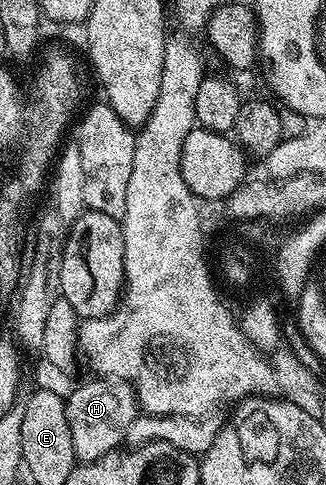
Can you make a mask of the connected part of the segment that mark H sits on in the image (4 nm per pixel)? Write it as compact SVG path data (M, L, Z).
M95 377L92 383L73 388L66 401L69 433L73 433L73 449L79 463L92 463L116 450L126 440L129 425L133 425L141 411L131 384L102 377Z

